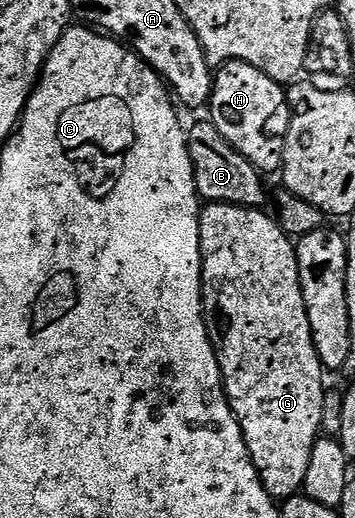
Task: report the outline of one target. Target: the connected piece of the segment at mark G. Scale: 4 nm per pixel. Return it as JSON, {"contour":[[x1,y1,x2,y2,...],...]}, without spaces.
{"contour":[[209,203,200,210,200,237,201,237,201,307,205,319,205,330,213,343,213,350,217,353,217,365,221,369,221,383,225,391,225,400,228,401,233,416,241,425,241,438,245,441,249,459,261,479,261,486,274,499,288,499,302,492,307,473,307,463,311,459,313,445,319,440,317,433,317,413,313,410,313,400,317,397,317,380,323,374,323,366,317,357,313,346,313,337,309,333,309,320,305,311,305,304,301,295,301,284,297,271,297,254,294,242,286,235,276,220,269,217,260,208,247,209,244,205,219,205]]}

